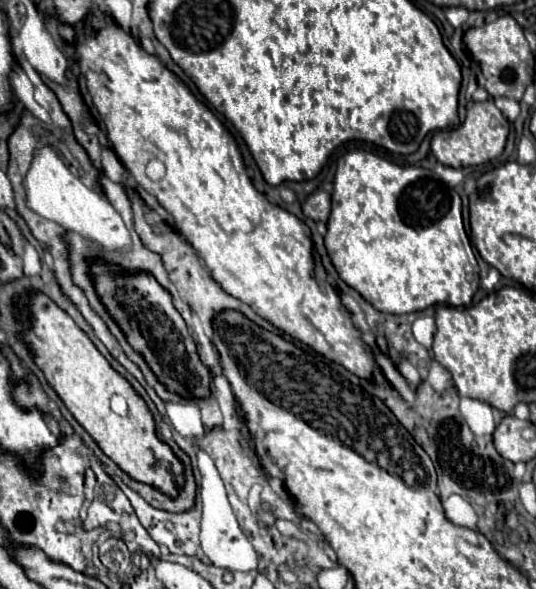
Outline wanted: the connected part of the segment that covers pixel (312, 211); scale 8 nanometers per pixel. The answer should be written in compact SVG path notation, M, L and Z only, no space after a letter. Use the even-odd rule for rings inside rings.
M316 190L302 202L302 212L306 218L312 218L314 222L326 222L330 216L330 194L324 190Z

